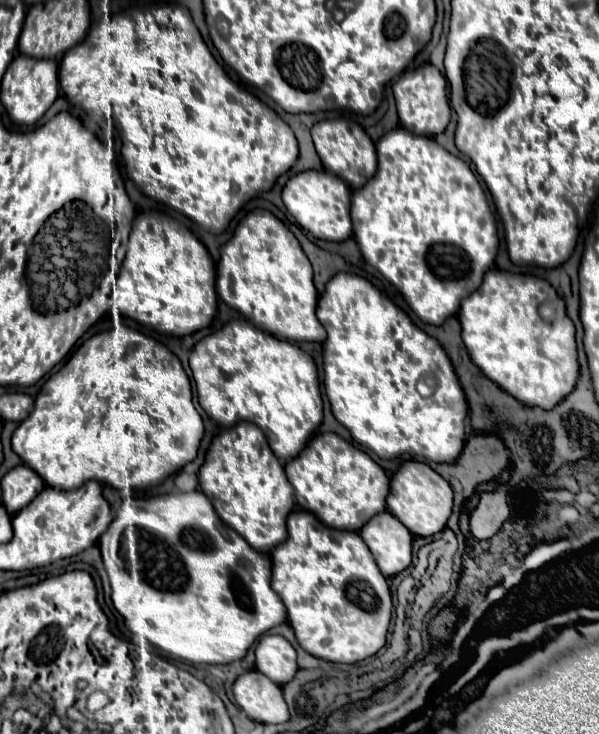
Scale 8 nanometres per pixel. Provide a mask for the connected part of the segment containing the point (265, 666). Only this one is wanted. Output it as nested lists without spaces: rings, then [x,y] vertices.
[[[277,634],[263,636],[255,648],[257,670],[271,678],[275,684],[283,686],[293,680],[297,672],[297,654],[295,648]]]

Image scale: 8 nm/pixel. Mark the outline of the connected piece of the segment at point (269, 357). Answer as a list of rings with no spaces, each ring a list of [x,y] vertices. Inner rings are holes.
[[[233,320],[219,332],[203,338],[191,352],[189,366],[197,384],[197,398],[201,408],[223,428],[231,428],[239,422],[253,422],[263,430],[275,456],[285,464],[293,460],[315,434],[323,420],[323,400],[319,392],[319,376],[313,358],[275,336],[257,330],[247,320]]]

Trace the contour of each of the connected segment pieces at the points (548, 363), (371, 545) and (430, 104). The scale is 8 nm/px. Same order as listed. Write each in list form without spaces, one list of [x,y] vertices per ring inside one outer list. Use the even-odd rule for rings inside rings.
[[[493,268],[485,274],[481,288],[467,296],[467,300],[463,300],[457,318],[463,326],[463,342],[469,350],[471,360],[491,382],[517,398],[521,404],[551,410],[555,408],[555,404],[559,404],[559,400],[563,400],[563,396],[569,396],[573,392],[579,378],[575,326],[565,314],[563,300],[545,280]],[[541,308],[547,308],[549,318],[541,316]]]
[[[381,512],[373,516],[359,534],[385,578],[403,572],[411,564],[413,534],[393,514]]]
[[[425,64],[417,70],[405,72],[393,86],[395,102],[397,102],[397,114],[399,124],[417,136],[437,136],[441,134],[449,120],[451,120],[451,108],[447,102],[447,80],[441,76],[441,72],[433,64]]]

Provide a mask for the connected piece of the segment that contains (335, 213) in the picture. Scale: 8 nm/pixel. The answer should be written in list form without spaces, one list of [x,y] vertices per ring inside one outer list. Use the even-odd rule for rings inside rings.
[[[309,170],[293,176],[283,188],[283,204],[289,210],[289,214],[295,218],[295,222],[319,240],[343,242],[353,234],[351,216],[349,216],[351,188],[331,172]]]

